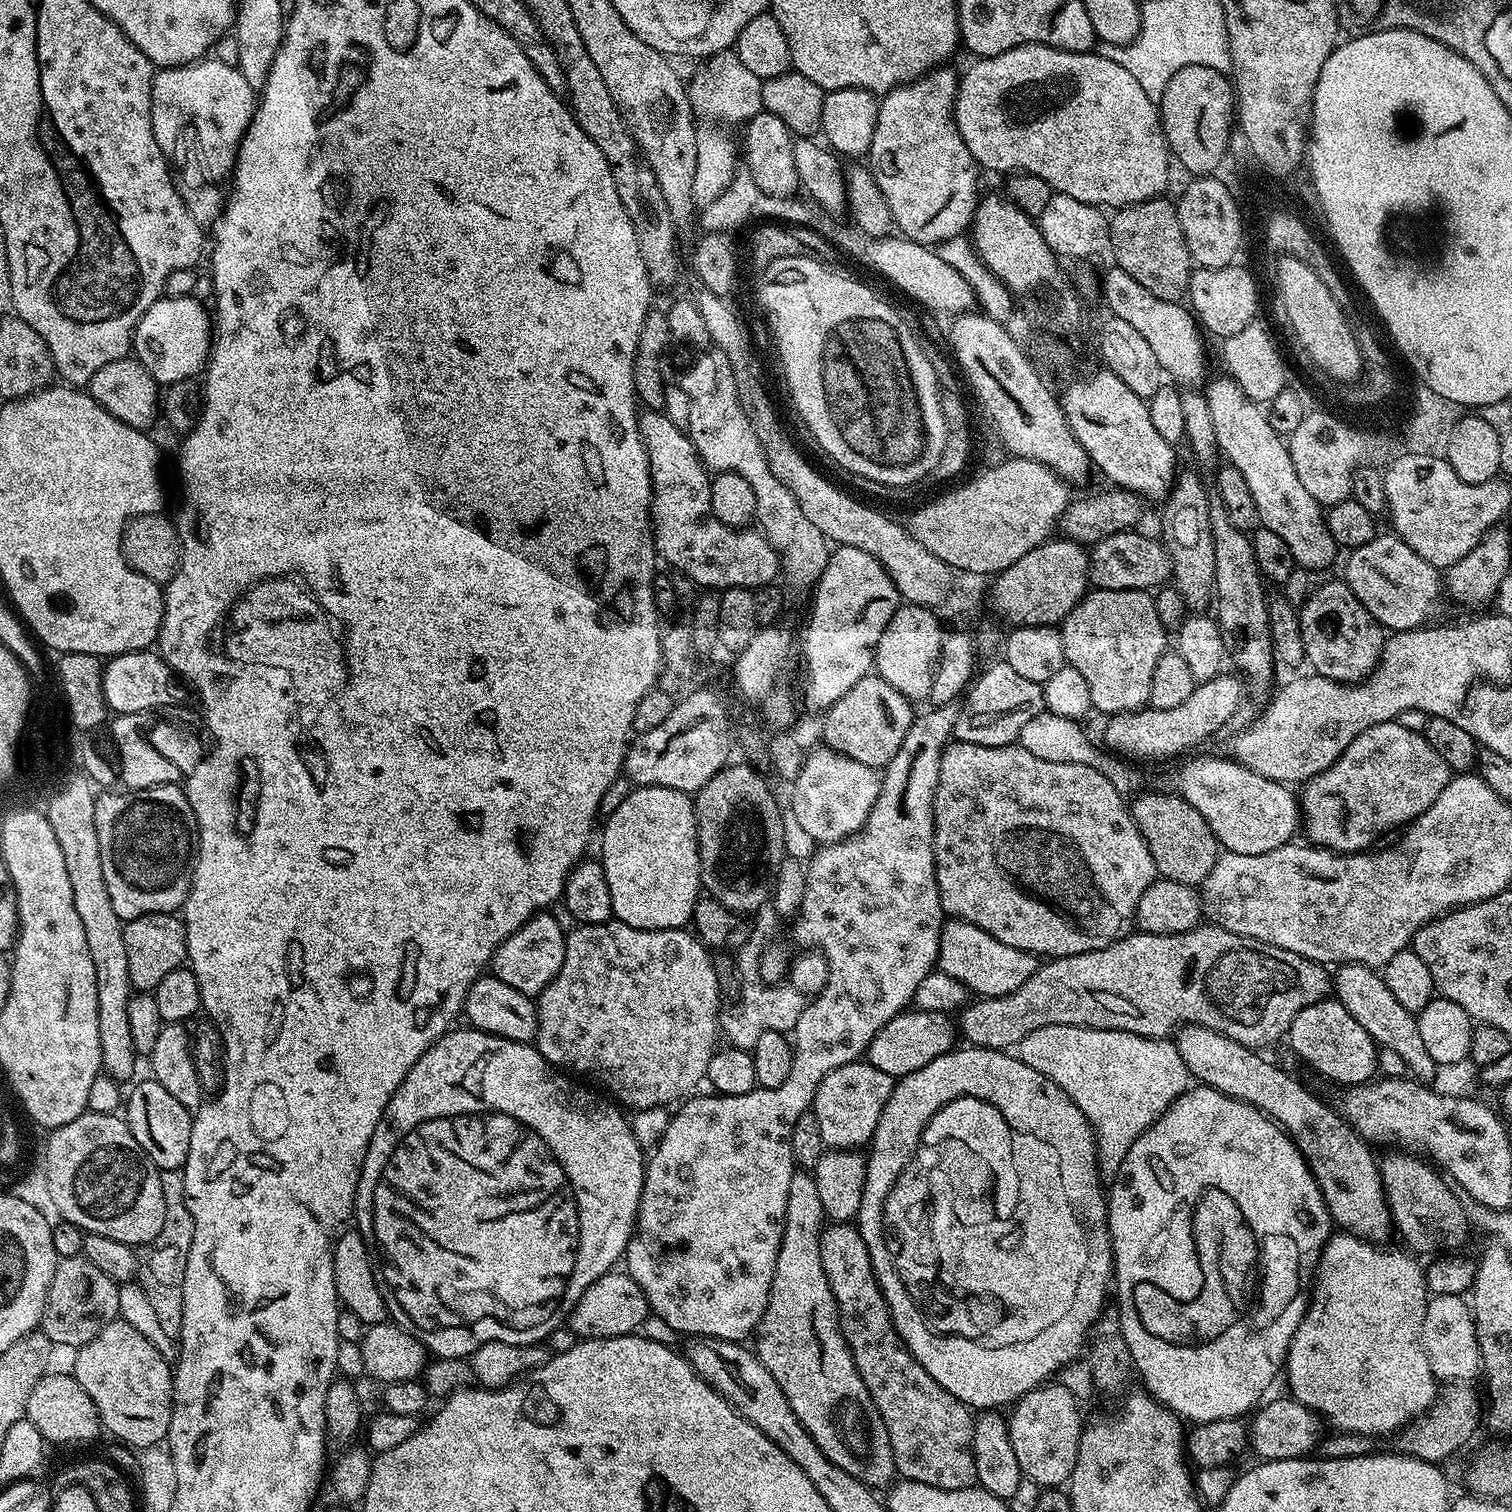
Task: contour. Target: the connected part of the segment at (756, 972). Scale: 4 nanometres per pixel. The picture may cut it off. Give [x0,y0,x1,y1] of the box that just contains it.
[717,900,807,1051]

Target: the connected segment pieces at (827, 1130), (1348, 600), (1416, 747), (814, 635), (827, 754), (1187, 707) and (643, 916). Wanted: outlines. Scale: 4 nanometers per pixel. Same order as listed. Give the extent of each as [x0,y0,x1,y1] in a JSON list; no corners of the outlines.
[[810,1062,894,1149],[1299,584,1385,684],[1299,720,1454,854],[804,544,902,714],[790,746,881,845],[1104,674,1246,760],[598,786,702,930]]

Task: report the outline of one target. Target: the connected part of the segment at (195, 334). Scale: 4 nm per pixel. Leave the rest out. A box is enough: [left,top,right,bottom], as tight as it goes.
[132,295,213,385]

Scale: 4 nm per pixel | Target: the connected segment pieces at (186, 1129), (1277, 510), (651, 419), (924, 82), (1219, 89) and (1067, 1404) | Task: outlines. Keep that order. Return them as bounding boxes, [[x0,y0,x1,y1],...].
[[126,1078,193,1170],[1203,378,1338,569],[639,410,781,590],[866,66,978,246],[1158,65,1234,178],[1007,1382,1082,1489]]

